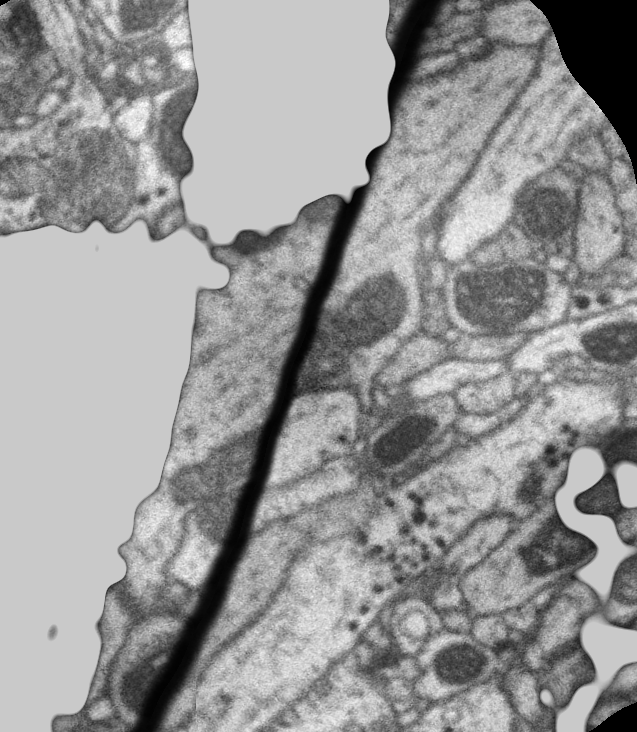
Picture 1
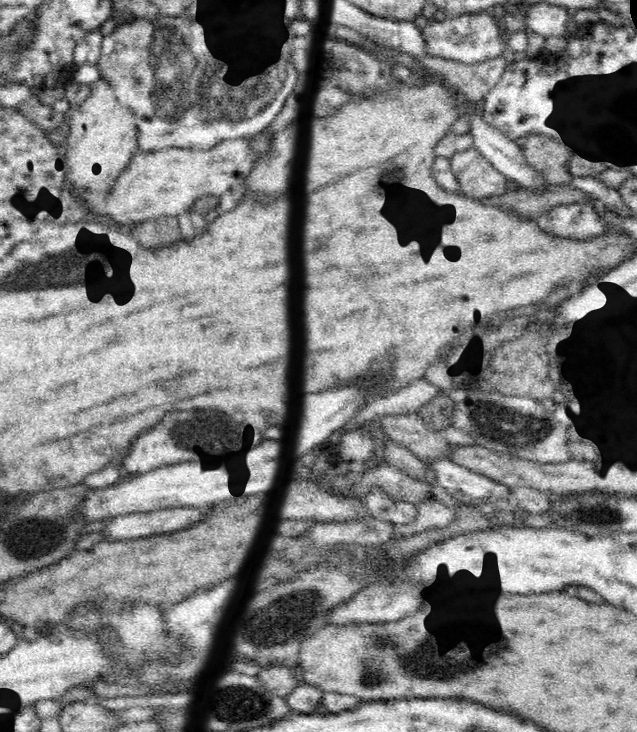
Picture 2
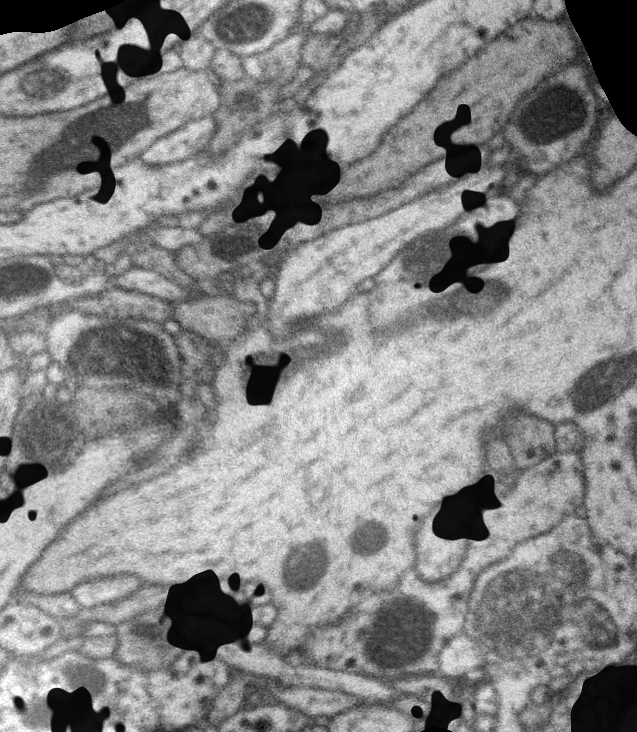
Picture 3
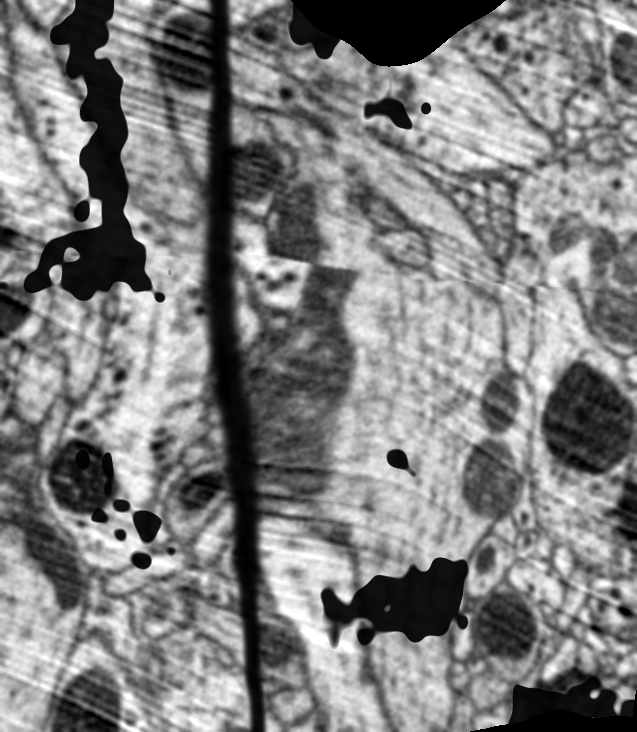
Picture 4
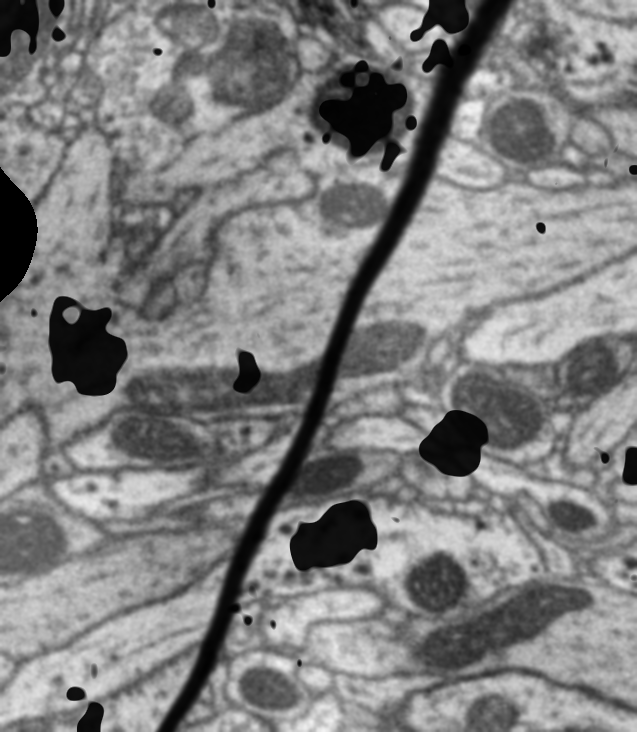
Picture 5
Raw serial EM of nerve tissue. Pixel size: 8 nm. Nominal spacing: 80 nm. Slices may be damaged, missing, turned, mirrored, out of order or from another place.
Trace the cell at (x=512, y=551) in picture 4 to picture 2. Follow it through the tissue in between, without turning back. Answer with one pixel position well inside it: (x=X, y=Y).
(x=477, y=179)

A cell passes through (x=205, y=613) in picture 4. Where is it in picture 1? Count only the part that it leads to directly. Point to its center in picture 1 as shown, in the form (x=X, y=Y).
(x=599, y=235)

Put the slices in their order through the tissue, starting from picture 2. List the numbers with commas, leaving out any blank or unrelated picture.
2, 3, 1, 5, 4

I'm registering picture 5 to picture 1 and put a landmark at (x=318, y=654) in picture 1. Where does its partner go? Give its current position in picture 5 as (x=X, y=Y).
(x=190, y=646)

